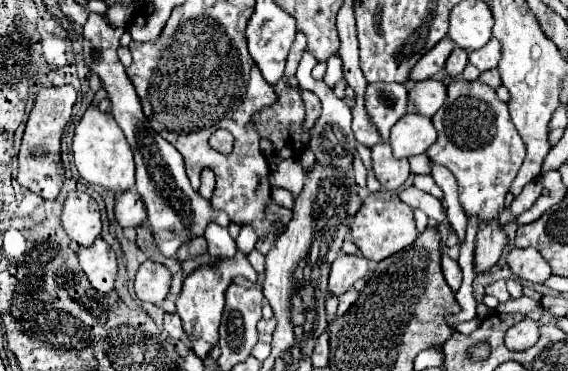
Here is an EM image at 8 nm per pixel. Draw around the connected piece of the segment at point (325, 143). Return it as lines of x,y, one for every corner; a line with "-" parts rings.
304,54
302,60
300,60
300,66
298,66
298,72
296,72
298,82
302,80
302,88
314,92
322,102
322,116
316,120
316,124
312,128
312,140
310,140
308,148
314,152
318,162
334,162
334,166
338,166
342,170
350,170
352,168
352,158
356,154
354,132
350,130
350,118
352,118
350,106
346,104
346,100
338,98
334,94
334,90
328,88
322,80
312,78
312,68
314,66
316,66
316,58
312,54

